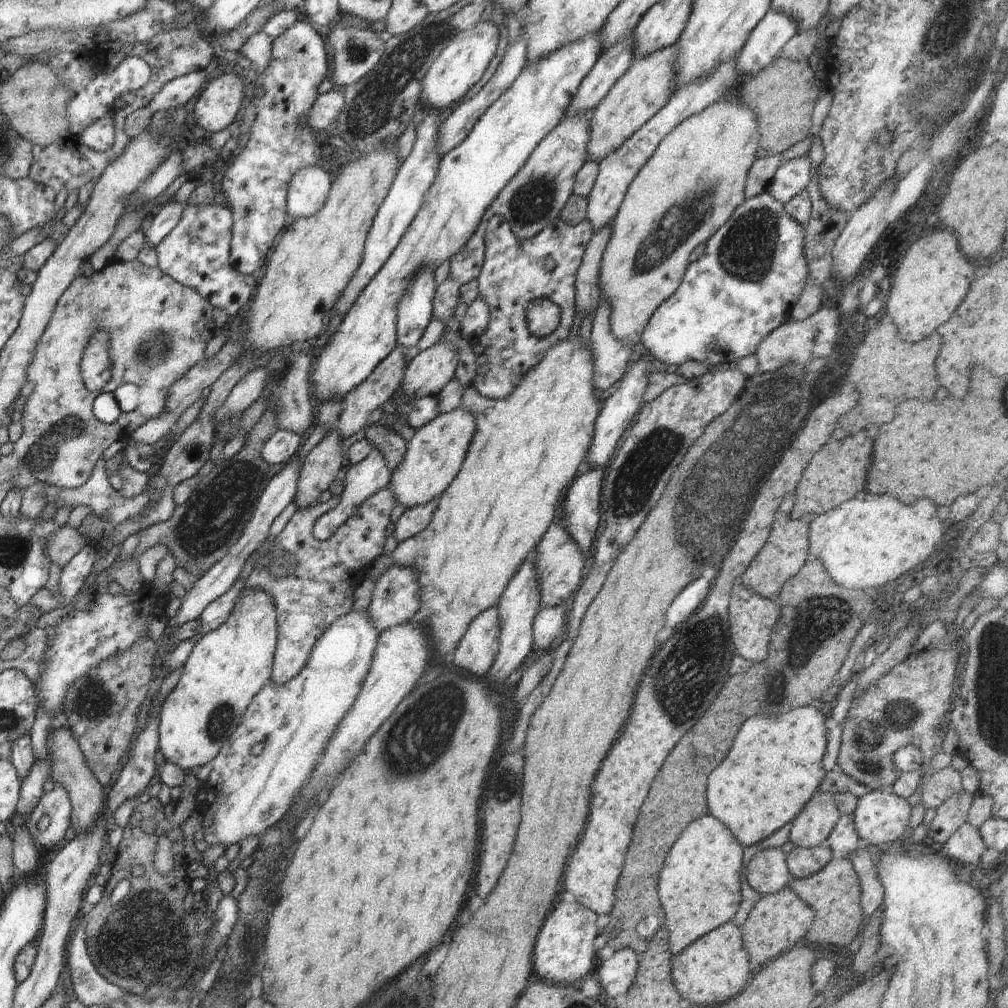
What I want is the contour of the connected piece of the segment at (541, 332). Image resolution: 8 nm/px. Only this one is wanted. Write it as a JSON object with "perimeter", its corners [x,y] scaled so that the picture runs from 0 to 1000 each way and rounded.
{"perimeter":[[[532,297],[523,304],[523,309],[518,315],[522,319],[525,328],[533,334],[541,334],[548,331],[556,321],[557,308],[544,297]]]}

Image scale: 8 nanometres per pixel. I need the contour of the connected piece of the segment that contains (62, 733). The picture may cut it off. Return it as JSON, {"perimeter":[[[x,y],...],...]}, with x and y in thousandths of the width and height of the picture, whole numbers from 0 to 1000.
{"perimeter":[[[53,721],[49,725],[47,741],[51,750],[50,777],[58,777],[65,783],[70,796],[70,817],[75,826],[82,826],[95,813],[103,808],[105,782],[103,782],[86,759],[78,737],[65,721]]]}

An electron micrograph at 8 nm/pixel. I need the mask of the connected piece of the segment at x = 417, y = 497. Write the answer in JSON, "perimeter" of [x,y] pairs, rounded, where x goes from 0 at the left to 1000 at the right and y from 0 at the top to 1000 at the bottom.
{"perimeter":[[[457,403],[448,409],[435,412],[423,423],[416,425],[404,438],[400,457],[388,468],[386,483],[392,492],[393,501],[410,505],[436,493],[457,467],[471,427],[471,414]]]}

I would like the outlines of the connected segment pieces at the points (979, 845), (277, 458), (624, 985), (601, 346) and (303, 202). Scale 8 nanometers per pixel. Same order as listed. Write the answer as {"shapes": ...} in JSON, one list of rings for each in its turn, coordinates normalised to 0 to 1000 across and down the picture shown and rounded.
{"shapes":[[[[958,814],[942,831],[935,841],[938,847],[942,847],[948,853],[954,853],[958,857],[972,857],[974,845],[979,839],[972,829],[971,822]]],[[[284,426],[274,428],[263,439],[258,452],[270,462],[282,460],[288,454],[296,452],[303,435]]],[[[615,941],[610,943],[607,950],[598,954],[591,969],[601,986],[611,990],[615,986],[621,986],[631,970],[633,959],[633,946],[627,941]]],[[[595,295],[594,305],[587,318],[584,348],[588,357],[589,373],[587,383],[591,387],[602,388],[621,371],[623,359],[628,355],[627,343],[608,334],[605,327],[604,301]]],[[[319,166],[298,168],[285,187],[285,210],[290,216],[304,216],[317,210],[325,198],[329,175]]]]}

